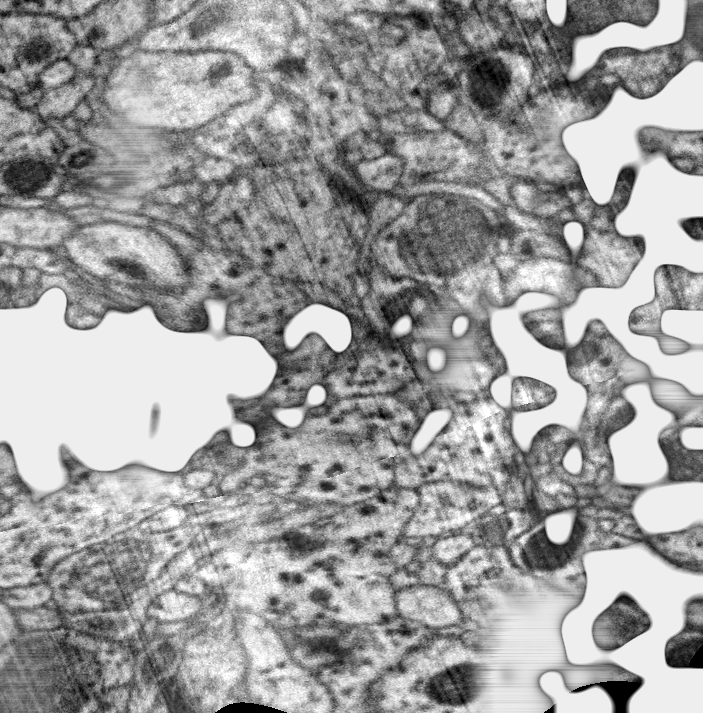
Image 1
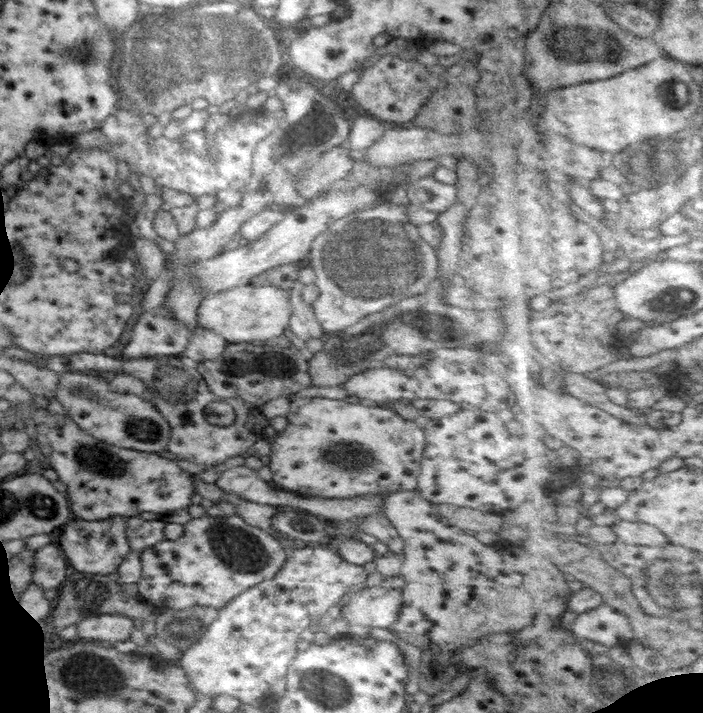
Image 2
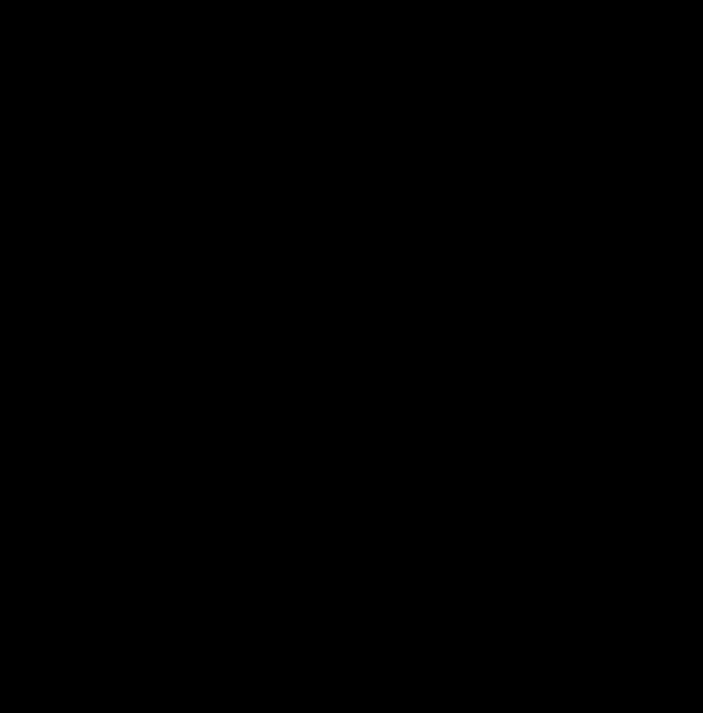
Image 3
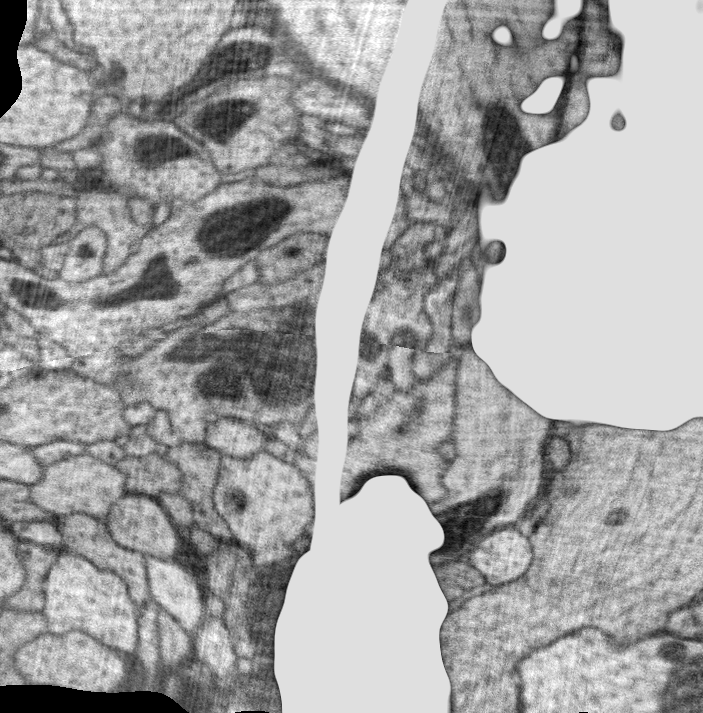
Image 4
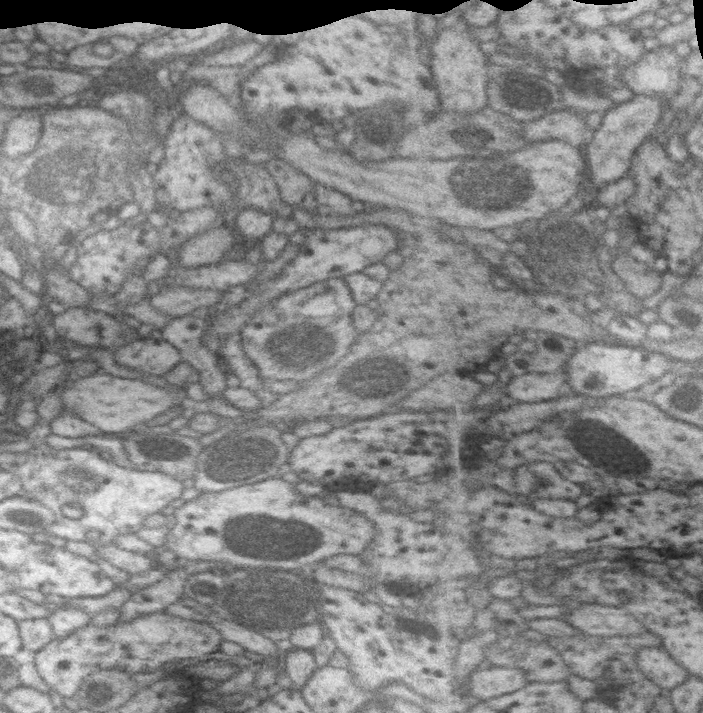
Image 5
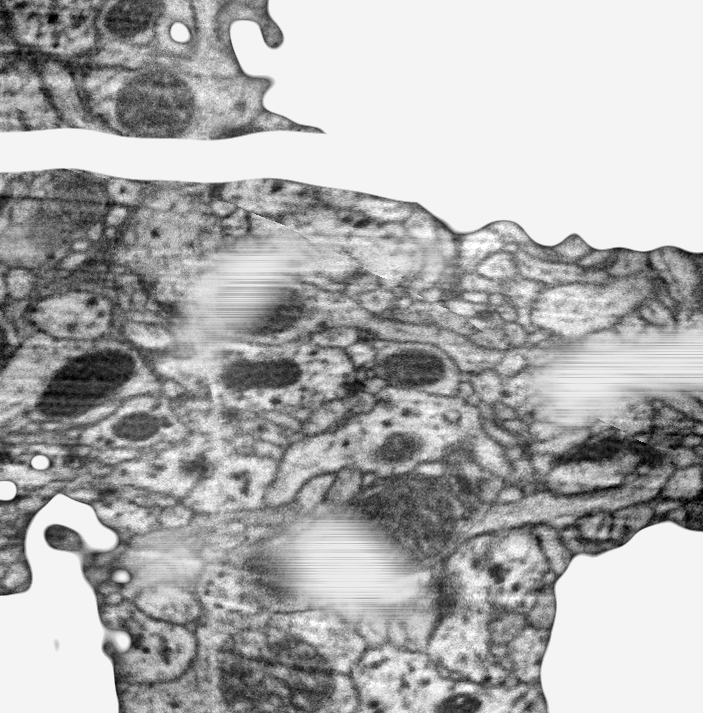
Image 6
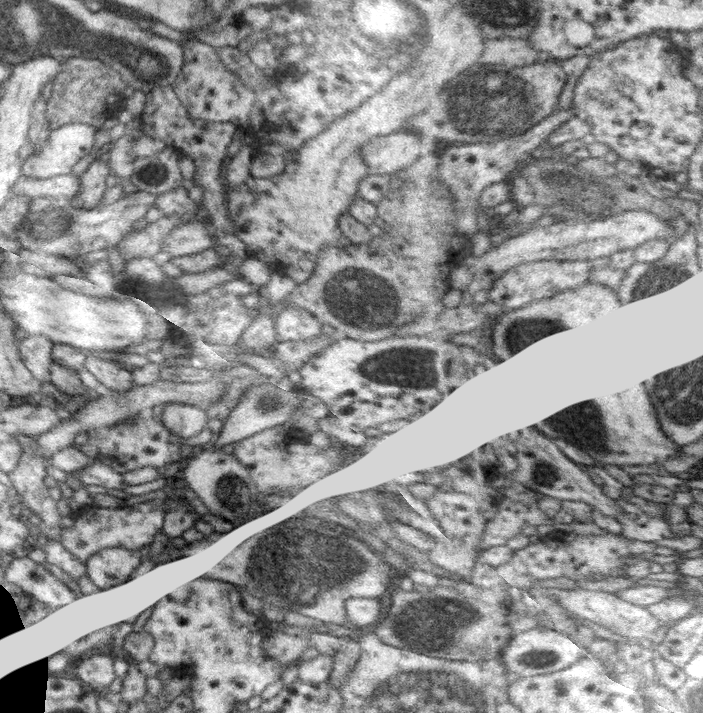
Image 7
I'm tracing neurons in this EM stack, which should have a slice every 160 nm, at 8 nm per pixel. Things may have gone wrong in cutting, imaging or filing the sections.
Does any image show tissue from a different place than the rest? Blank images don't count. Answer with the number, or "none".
4

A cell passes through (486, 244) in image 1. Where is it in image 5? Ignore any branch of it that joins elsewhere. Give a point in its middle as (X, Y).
(302, 334)

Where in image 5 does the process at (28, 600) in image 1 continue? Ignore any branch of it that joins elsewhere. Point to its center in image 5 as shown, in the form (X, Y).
(657, 663)

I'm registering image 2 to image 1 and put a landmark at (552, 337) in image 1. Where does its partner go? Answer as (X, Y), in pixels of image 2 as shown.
(265, 355)

